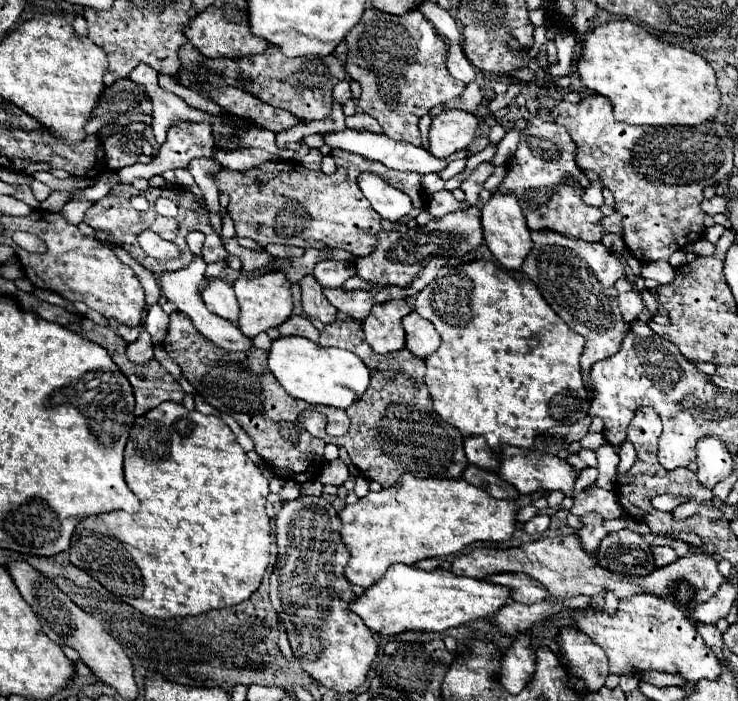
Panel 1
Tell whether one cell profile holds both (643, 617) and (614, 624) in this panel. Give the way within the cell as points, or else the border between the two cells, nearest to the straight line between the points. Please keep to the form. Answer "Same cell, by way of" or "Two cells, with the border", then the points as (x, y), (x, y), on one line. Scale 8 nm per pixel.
Same cell, by way of (637, 624)

